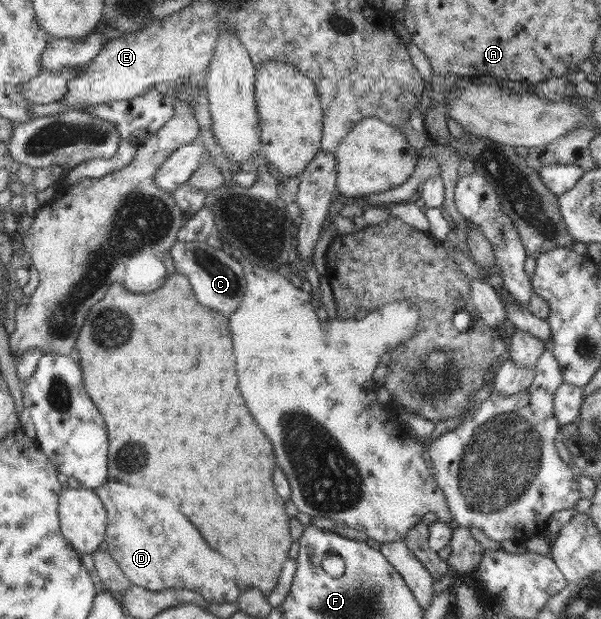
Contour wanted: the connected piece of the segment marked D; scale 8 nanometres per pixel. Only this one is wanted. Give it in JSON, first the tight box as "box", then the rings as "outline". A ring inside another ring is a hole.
{"box":[94,480,241,603],"outline":[[[113,480],[102,483],[94,492],[107,511],[107,552],[133,584],[149,591],[188,589],[204,596],[209,603],[238,601],[241,586],[235,583],[235,565],[213,551],[167,497]]]}

